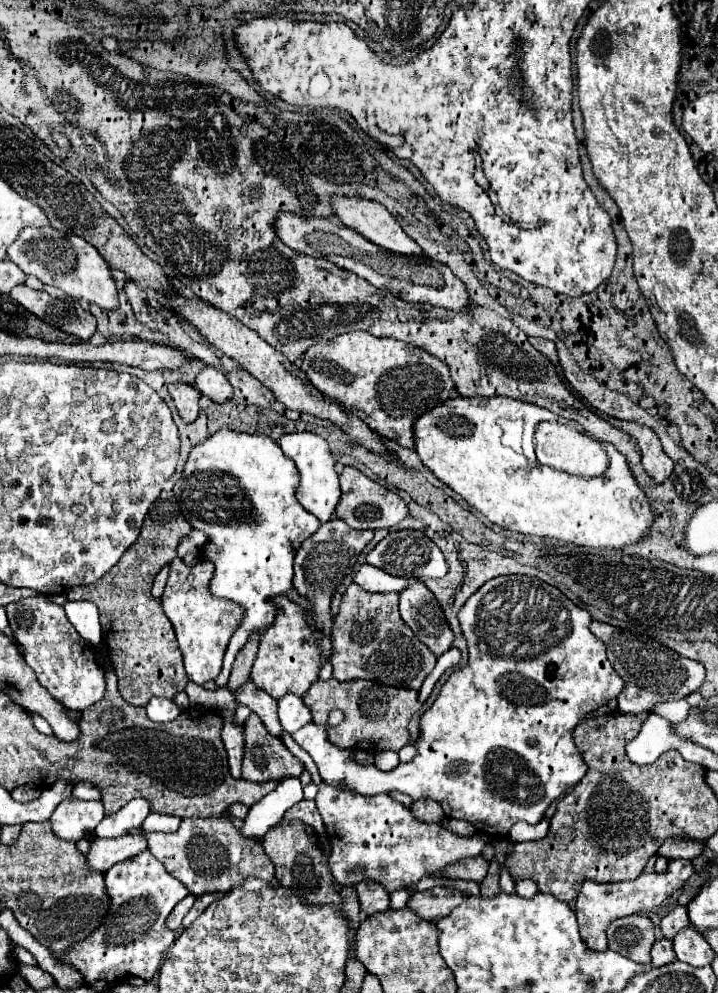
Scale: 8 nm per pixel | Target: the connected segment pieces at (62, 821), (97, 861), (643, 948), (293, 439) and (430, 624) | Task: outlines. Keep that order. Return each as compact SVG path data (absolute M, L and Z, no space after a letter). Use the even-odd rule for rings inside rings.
M67 798L61 802L53 816L51 816L51 826L57 838L69 840L69 842L79 842L81 838L91 838L95 832L95 826L103 820L103 804L93 800L77 800L77 798Z
M129 834L129 836L121 836L121 838L109 838L109 840L95 838L95 840L91 840L87 860L93 870L105 872L113 864L123 862L131 856L137 856L145 848L147 848L147 840L143 834L135 834L135 836Z
M625 916L615 920L607 930L609 948L633 962L649 964L651 946L655 942L655 924L649 916Z
M291 432L291 434L283 434L279 438L279 446L285 452L285 456L289 456L297 464L297 470L301 476L301 484L297 488L297 500L311 514L315 514L321 522L331 520L335 506L339 502L341 490L339 490L339 474L335 472L335 462L333 462L333 456L329 452L327 442L313 432L303 432L303 434Z
M413 582L399 594L399 612L413 634L435 654L441 656L451 648L453 632L445 614L423 582Z

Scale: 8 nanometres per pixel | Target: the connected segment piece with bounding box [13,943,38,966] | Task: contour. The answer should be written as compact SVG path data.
M13 943L13 953L17 961L23 965L38 966L37 961L33 956L23 947Z

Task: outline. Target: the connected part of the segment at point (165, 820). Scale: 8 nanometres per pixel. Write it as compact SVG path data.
M149 814L149 818L143 822L143 830L147 832L164 832L171 833L177 831L179 828L181 818L177 816L167 816L167 814Z

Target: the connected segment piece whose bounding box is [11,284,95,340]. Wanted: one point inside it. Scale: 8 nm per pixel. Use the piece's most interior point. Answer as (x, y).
(68, 315)

